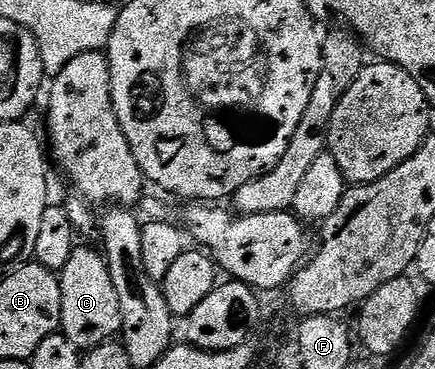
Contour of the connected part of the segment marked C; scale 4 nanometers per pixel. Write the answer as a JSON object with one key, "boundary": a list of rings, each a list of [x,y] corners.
{"boundary":[[[75,247],[57,275],[61,286],[61,335],[81,350],[94,348],[96,344],[120,335],[119,303],[102,251]]]}

